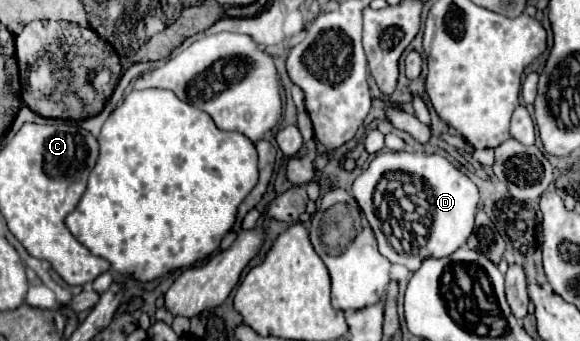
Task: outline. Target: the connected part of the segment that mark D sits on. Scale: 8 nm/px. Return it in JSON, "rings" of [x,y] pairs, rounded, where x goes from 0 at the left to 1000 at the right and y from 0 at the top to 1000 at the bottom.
{"rings":[[[653,446],[612,522],[605,563],[647,680],[653,739],[712,798],[733,757],[774,751],[816,680],[826,557],[764,452]]]}

